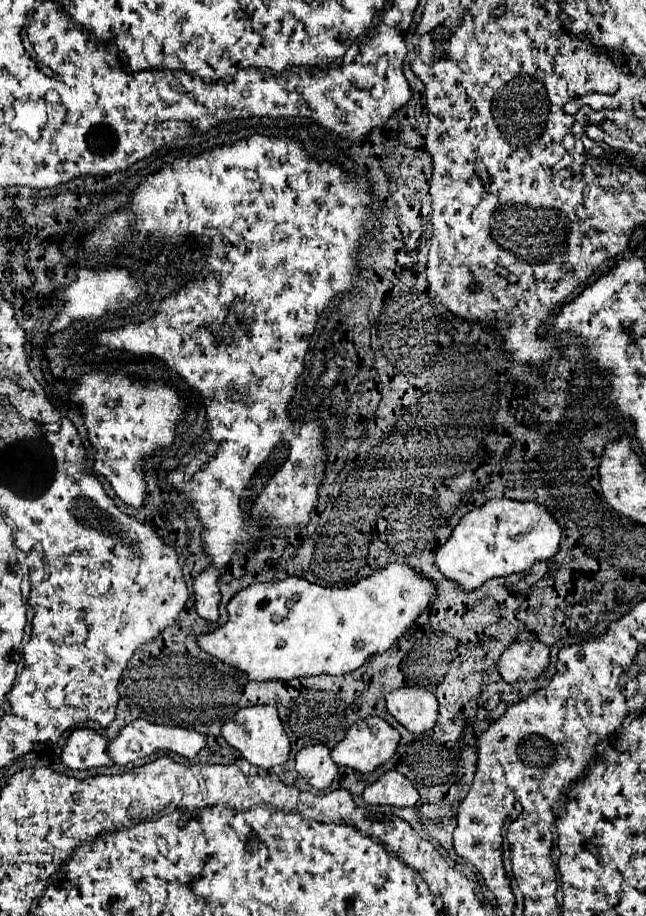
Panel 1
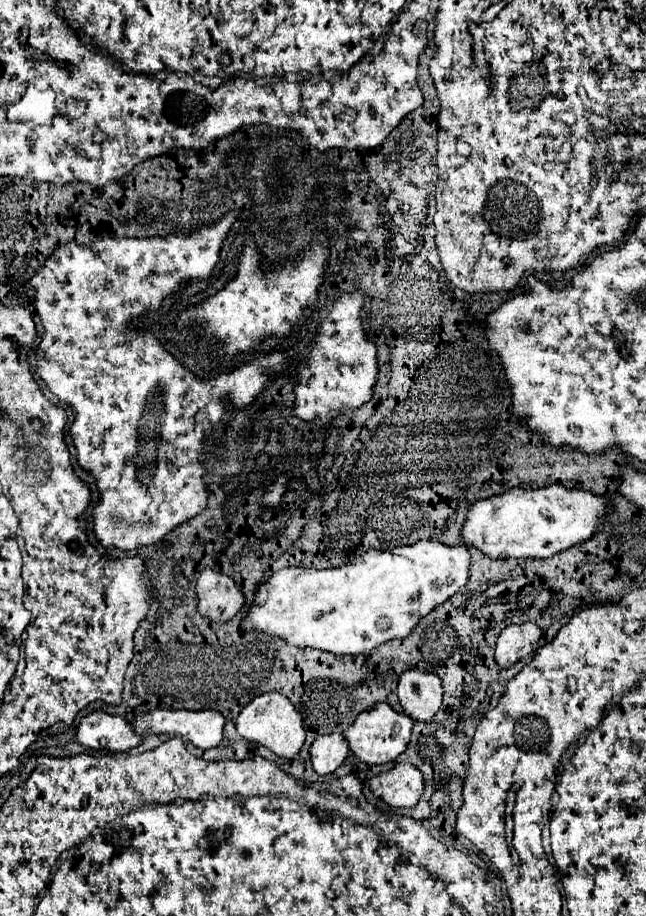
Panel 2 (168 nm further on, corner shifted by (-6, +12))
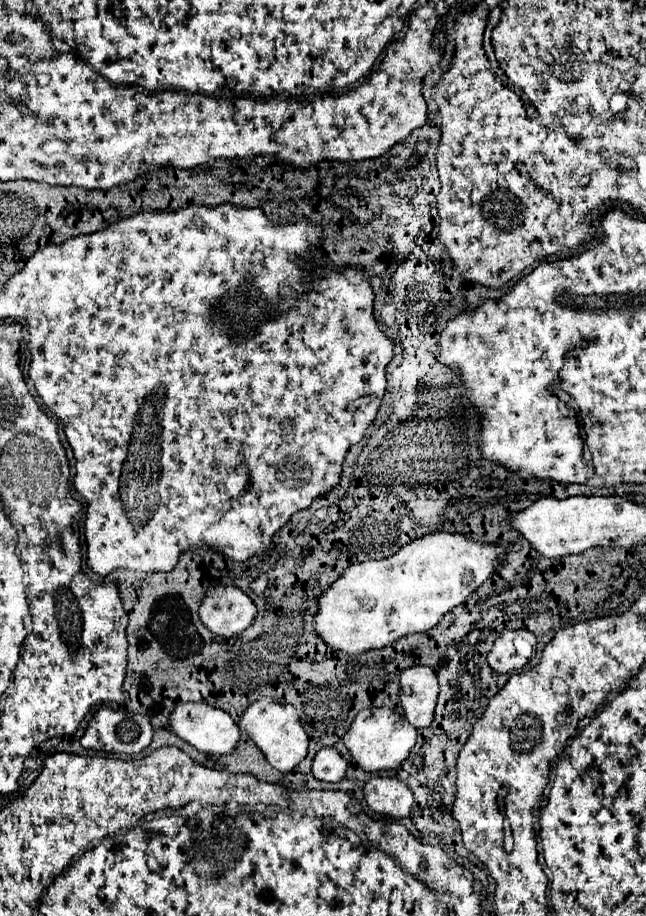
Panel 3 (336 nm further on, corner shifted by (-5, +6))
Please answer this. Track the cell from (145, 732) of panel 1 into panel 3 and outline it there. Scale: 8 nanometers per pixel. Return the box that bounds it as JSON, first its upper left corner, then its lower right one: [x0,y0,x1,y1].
[170,702,240,754]

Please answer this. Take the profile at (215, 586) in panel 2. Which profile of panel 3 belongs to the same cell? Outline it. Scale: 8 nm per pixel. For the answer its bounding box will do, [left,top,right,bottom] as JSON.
[200,586,256,638]

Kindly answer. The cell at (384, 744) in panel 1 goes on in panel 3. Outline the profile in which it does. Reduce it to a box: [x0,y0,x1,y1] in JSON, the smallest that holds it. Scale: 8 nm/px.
[344,708,416,772]

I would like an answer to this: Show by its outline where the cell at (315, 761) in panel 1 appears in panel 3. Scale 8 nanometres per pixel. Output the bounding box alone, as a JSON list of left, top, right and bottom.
[312,748,346,782]

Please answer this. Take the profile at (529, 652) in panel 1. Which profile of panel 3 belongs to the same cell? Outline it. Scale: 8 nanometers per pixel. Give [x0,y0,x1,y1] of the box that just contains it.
[488,630,536,674]

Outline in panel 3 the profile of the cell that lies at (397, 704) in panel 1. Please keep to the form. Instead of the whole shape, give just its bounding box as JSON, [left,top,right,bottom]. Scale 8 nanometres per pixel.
[400,666,438,730]

